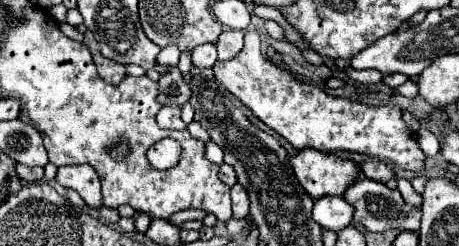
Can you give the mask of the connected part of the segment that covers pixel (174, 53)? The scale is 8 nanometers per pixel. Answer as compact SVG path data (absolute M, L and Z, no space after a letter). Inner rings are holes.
M166 45L160 53L158 53L158 61L160 65L176 65L180 59L180 49L176 45Z

